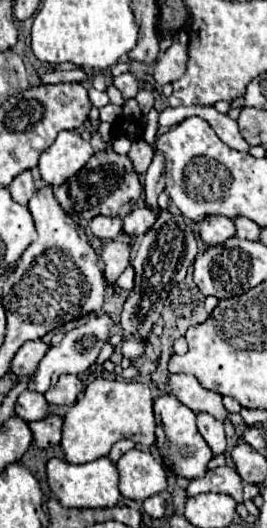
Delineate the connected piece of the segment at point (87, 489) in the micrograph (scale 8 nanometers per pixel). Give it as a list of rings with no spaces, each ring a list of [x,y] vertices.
[[[108,456],[88,462],[88,464],[68,464],[64,460],[52,458],[48,462],[46,470],[48,470],[48,484],[62,506],[68,506],[68,508],[112,508],[112,506],[120,504],[120,500],[122,500],[122,494],[118,490],[118,470],[116,470],[116,464]]]

